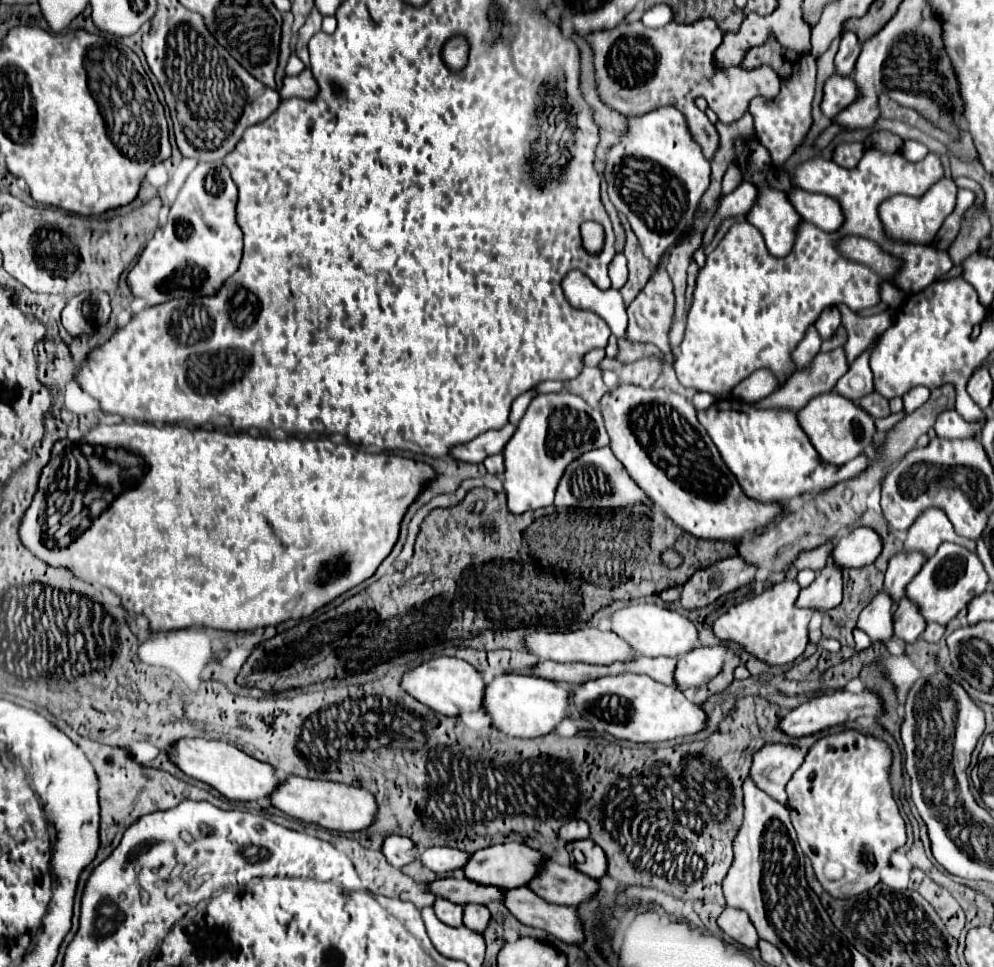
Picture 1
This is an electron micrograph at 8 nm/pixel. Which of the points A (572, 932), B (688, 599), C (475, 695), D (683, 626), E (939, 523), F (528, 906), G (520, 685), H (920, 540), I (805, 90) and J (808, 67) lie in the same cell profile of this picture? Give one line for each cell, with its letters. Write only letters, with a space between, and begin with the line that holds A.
A F
B
C
D
E H
G
I J

